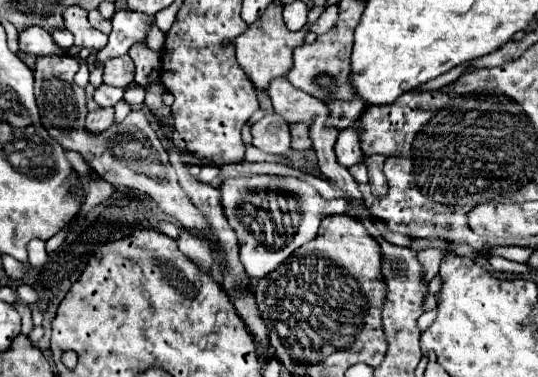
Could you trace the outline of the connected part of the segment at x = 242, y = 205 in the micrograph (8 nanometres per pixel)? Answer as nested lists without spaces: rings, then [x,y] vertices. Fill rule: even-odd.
[[[216,179],[214,187],[220,189],[220,203],[230,227],[238,235],[240,243],[240,261],[246,273],[252,279],[262,279],[270,271],[274,271],[290,253],[294,253],[304,243],[312,241],[318,235],[320,221],[332,213],[344,213],[344,199],[322,199],[316,191],[306,187],[306,193],[286,197],[278,193],[266,193],[260,189],[258,179]],[[278,199],[278,201],[276,201]],[[296,203],[296,207],[290,207]]]

